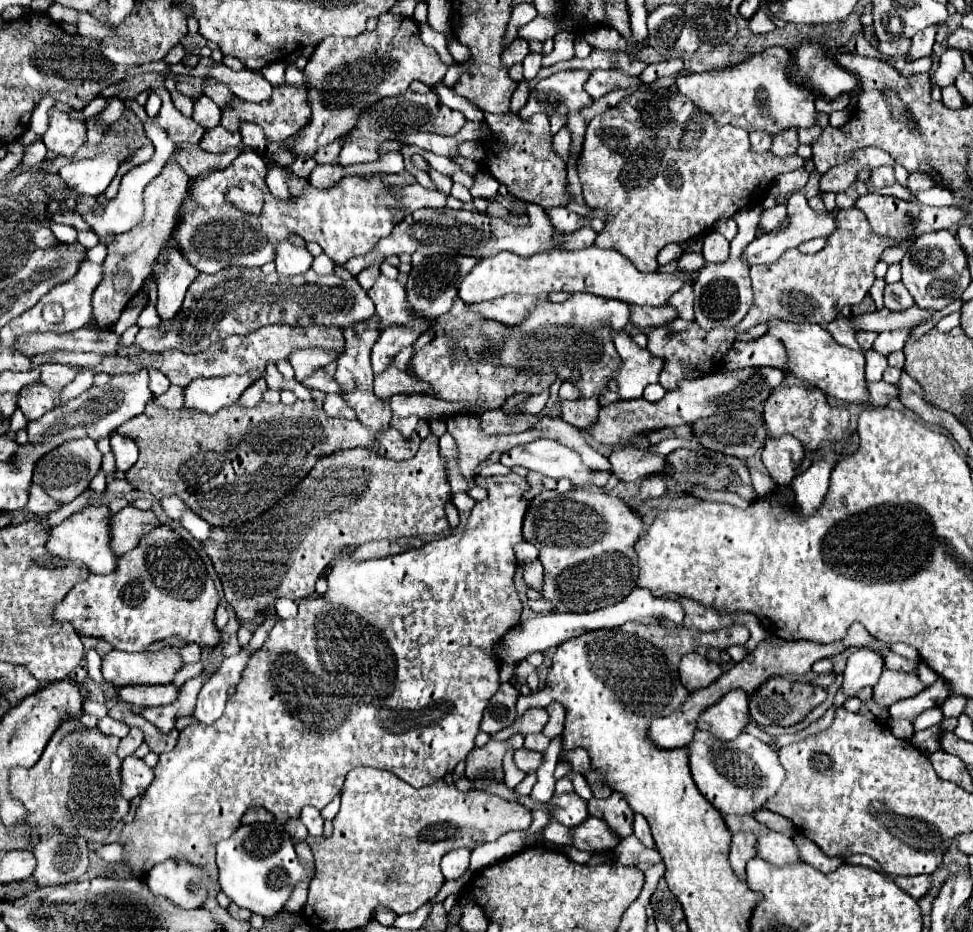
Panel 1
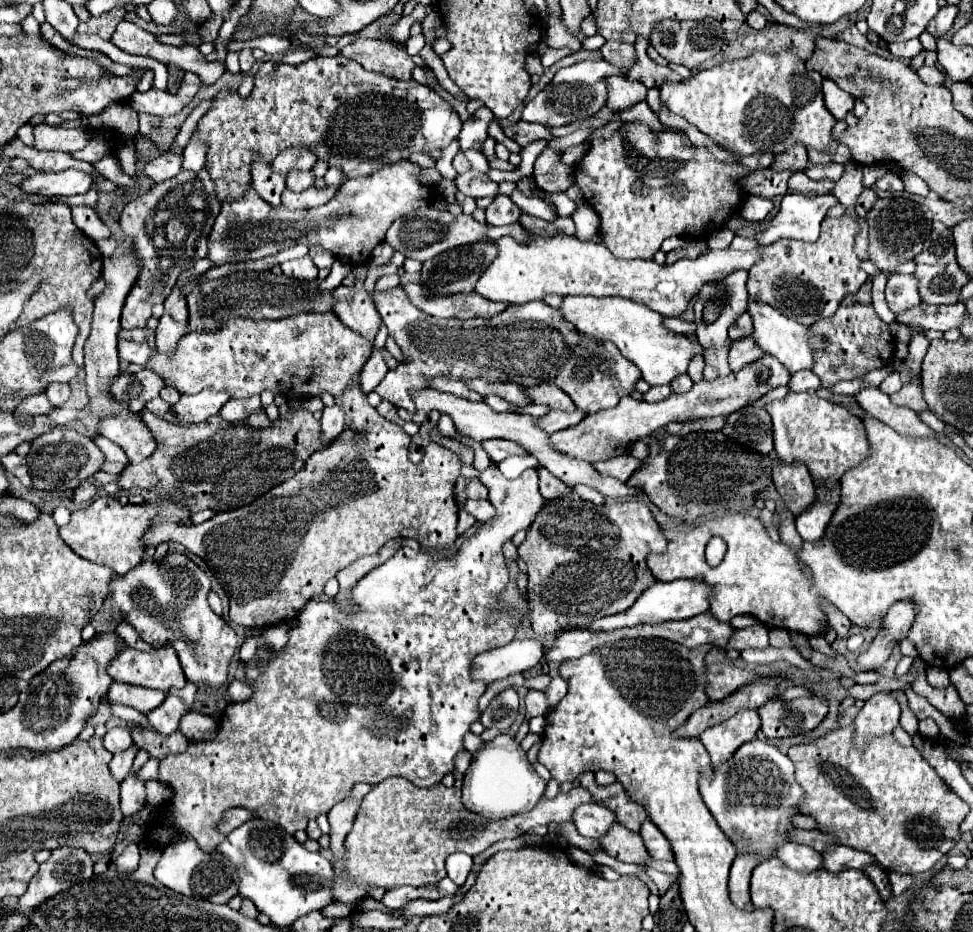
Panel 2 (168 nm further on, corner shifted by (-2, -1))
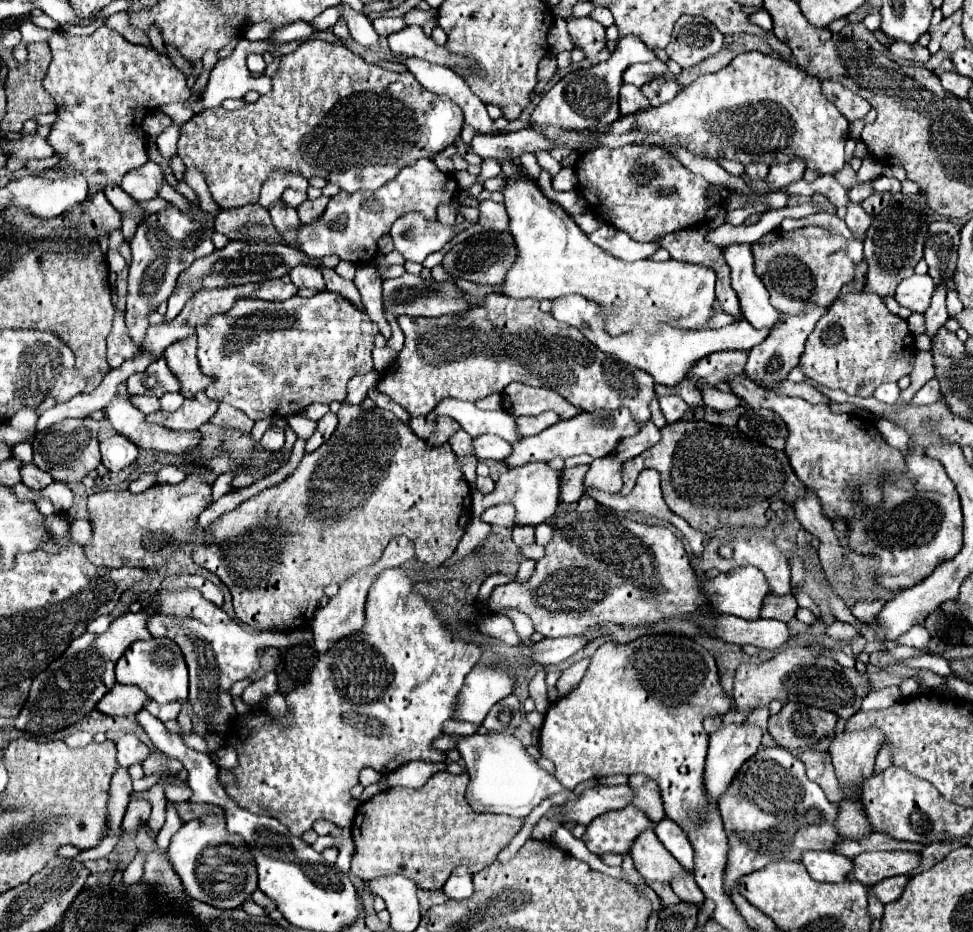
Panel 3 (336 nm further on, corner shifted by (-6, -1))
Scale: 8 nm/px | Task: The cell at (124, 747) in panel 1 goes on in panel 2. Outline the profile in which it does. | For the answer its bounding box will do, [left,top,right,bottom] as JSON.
[110,746,138,782]

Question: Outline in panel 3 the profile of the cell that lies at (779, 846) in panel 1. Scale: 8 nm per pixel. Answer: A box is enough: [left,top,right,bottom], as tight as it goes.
[802,850,852,882]

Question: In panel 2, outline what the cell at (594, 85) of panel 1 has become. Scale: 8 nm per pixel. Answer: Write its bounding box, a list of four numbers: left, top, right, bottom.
[608,76,646,112]

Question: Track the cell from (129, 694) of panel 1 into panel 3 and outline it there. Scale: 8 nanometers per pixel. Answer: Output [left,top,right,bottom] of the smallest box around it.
[96,684,148,716]

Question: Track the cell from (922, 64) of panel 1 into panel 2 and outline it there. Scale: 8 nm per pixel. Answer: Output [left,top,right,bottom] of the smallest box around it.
[916,66,946,84]

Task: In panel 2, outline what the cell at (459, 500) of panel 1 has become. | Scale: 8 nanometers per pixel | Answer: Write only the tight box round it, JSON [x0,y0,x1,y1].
[462,500,494,524]

